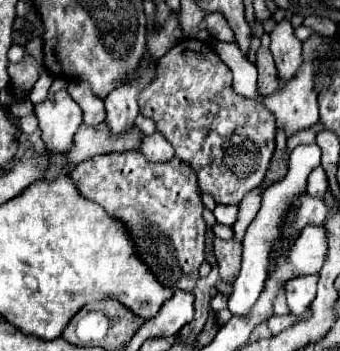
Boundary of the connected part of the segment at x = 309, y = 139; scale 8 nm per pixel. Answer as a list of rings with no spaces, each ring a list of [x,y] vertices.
[[[310,128],[309,130],[301,130],[291,138],[288,138],[286,147],[286,163],[288,163],[291,151],[296,146],[298,146],[299,144],[315,143],[315,139],[318,133],[319,129]]]

